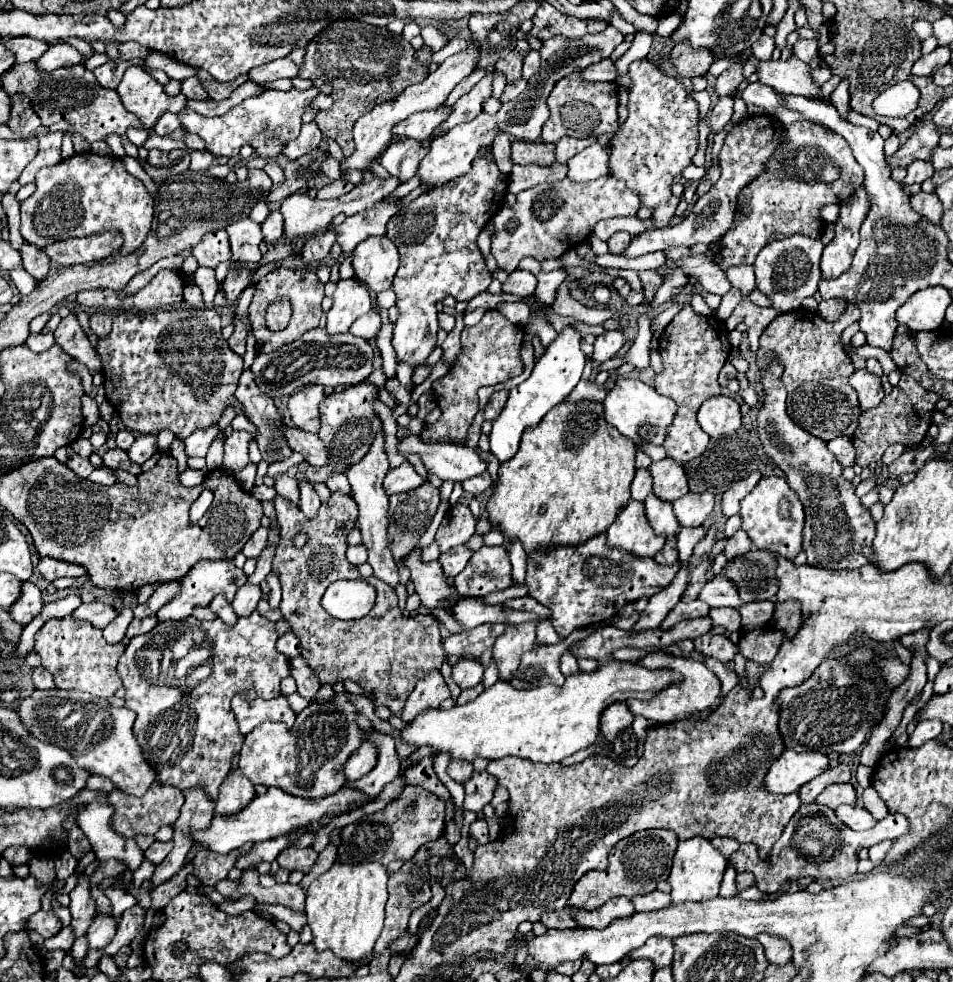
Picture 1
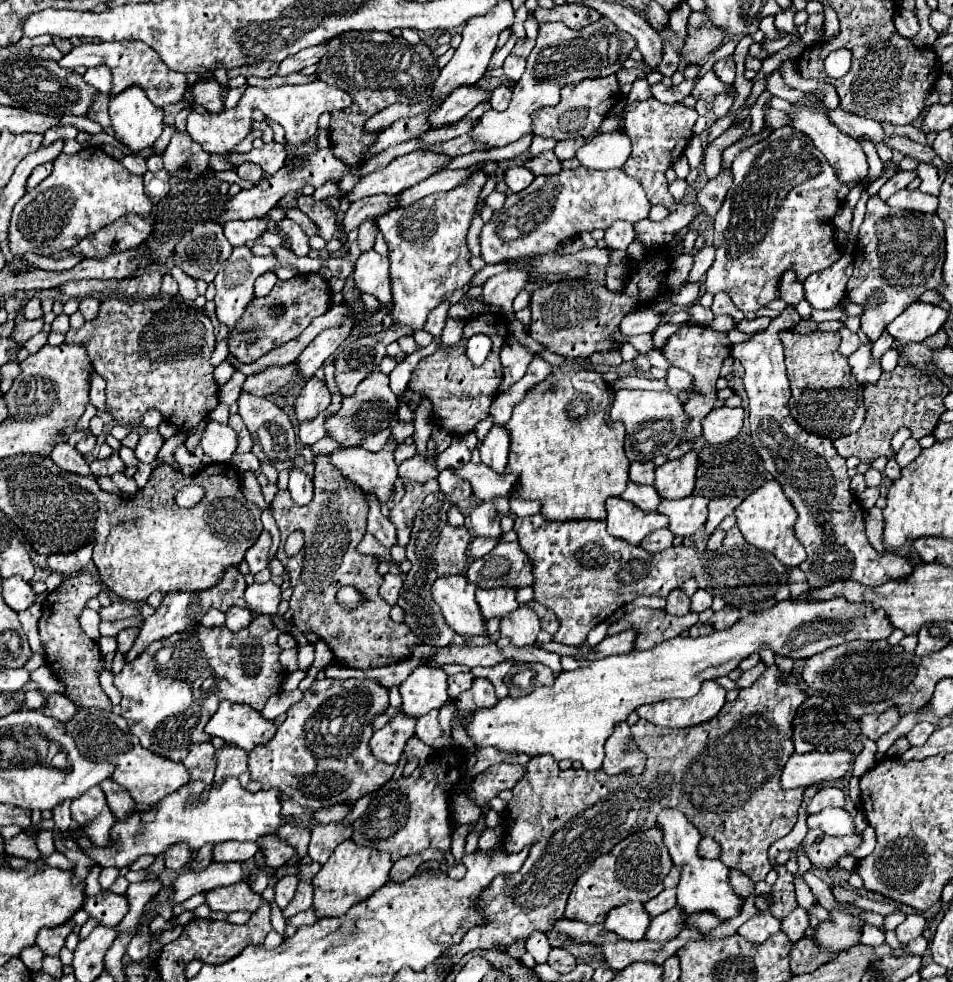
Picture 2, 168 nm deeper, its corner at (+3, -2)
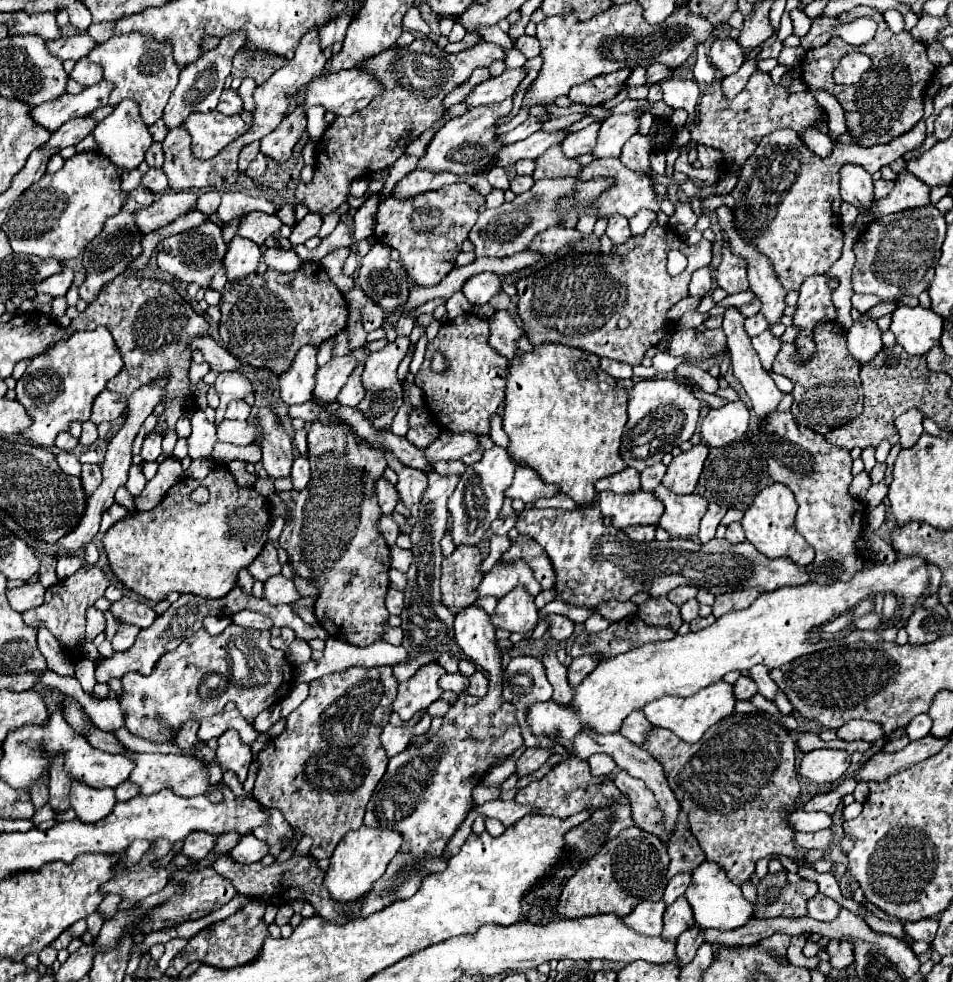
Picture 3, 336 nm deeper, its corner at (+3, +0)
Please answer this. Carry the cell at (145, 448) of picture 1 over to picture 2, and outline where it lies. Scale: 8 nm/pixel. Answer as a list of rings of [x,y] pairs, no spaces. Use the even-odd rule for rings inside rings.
[[[147,431],[141,435],[137,447],[135,447],[135,455],[141,463],[153,463],[155,461],[155,455],[157,451],[161,449],[163,445],[163,437],[157,433],[157,431]]]

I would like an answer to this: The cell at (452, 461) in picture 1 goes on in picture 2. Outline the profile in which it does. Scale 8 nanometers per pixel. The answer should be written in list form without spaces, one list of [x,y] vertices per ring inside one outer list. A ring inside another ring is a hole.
[[[469,461],[469,463],[465,463],[465,465],[457,467],[457,469],[451,467],[451,471],[457,477],[469,481],[473,491],[477,491],[477,495],[481,497],[481,501],[491,501],[497,495],[509,497],[511,487],[517,483],[517,475],[507,475],[507,473],[501,475],[501,473],[493,471],[491,467],[487,467],[485,463],[475,465],[475,463]]]

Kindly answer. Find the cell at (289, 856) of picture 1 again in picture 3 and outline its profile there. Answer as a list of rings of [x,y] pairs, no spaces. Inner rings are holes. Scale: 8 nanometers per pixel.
[[[279,809],[269,811],[269,819],[253,829],[253,835],[271,845],[271,855],[281,853],[281,837],[293,837],[291,825],[283,819]]]

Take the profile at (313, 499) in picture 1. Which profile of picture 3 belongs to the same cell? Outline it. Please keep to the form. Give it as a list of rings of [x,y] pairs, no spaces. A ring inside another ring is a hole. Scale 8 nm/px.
[[[297,457],[293,461],[293,471],[291,471],[291,481],[293,481],[293,489],[301,491],[307,487],[311,479],[311,471],[309,471],[309,461],[307,457]]]

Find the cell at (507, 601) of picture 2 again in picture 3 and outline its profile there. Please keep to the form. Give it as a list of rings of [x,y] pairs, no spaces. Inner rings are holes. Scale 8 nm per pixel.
[[[521,559],[511,561],[511,563],[497,563],[481,581],[479,585],[479,595],[493,595],[493,597],[503,597],[505,593],[509,593],[515,585],[525,585],[527,591],[535,597],[541,593],[541,585],[535,581],[531,569],[527,567],[527,563],[523,563]]]

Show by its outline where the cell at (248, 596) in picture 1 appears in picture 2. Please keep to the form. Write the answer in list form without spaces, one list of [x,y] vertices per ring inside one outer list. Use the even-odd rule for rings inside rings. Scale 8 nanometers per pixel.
[[[269,581],[269,583],[253,583],[245,589],[245,601],[247,601],[247,609],[251,613],[267,613],[267,615],[275,615],[277,613],[277,605],[281,601],[281,589]]]

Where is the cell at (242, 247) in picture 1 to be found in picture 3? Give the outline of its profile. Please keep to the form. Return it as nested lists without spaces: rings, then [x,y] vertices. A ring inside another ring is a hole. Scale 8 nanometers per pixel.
[[[251,211],[247,213],[247,217],[243,217],[239,229],[237,229],[237,235],[245,237],[245,239],[251,239],[253,243],[257,245],[263,245],[265,239],[273,233],[273,231],[279,231],[283,223],[279,221],[277,215],[267,215],[267,213],[261,213],[261,211]]]

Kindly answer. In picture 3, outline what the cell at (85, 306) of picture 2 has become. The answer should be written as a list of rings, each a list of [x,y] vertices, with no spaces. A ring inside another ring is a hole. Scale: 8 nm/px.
[[[137,187],[135,191],[131,191],[127,195],[127,201],[121,207],[121,211],[115,217],[109,217],[105,221],[105,225],[103,225],[103,231],[85,247],[85,251],[83,251],[83,269],[85,269],[87,277],[85,277],[83,285],[79,287],[81,299],[85,299],[87,303],[91,303],[91,299],[97,297],[99,289],[107,281],[111,281],[117,275],[121,275],[131,265],[131,261],[135,261],[141,255],[141,239],[143,239],[143,233],[137,229],[133,215],[137,211],[149,207],[153,201],[155,201],[155,195],[153,193],[147,193],[147,189],[143,189],[143,187]]]

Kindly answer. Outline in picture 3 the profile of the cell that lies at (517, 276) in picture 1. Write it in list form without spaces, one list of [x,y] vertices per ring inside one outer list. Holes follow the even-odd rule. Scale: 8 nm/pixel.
[[[477,273],[465,281],[461,287],[461,293],[467,297],[469,303],[473,305],[483,305],[489,303],[493,295],[501,291],[501,279],[495,273]]]

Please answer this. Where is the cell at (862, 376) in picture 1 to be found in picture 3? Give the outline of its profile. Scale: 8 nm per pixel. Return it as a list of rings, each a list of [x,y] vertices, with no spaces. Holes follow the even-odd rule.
[[[861,313],[847,331],[847,347],[859,363],[871,361],[871,357],[875,357],[875,353],[879,353],[879,349],[883,347],[877,321],[871,319],[867,313]]]

